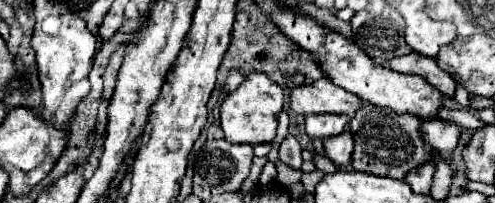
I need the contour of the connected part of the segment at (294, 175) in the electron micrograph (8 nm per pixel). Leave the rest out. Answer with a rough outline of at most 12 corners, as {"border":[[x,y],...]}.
{"border":[[278,160],[277,181],[285,187],[300,182],[303,172]]}

